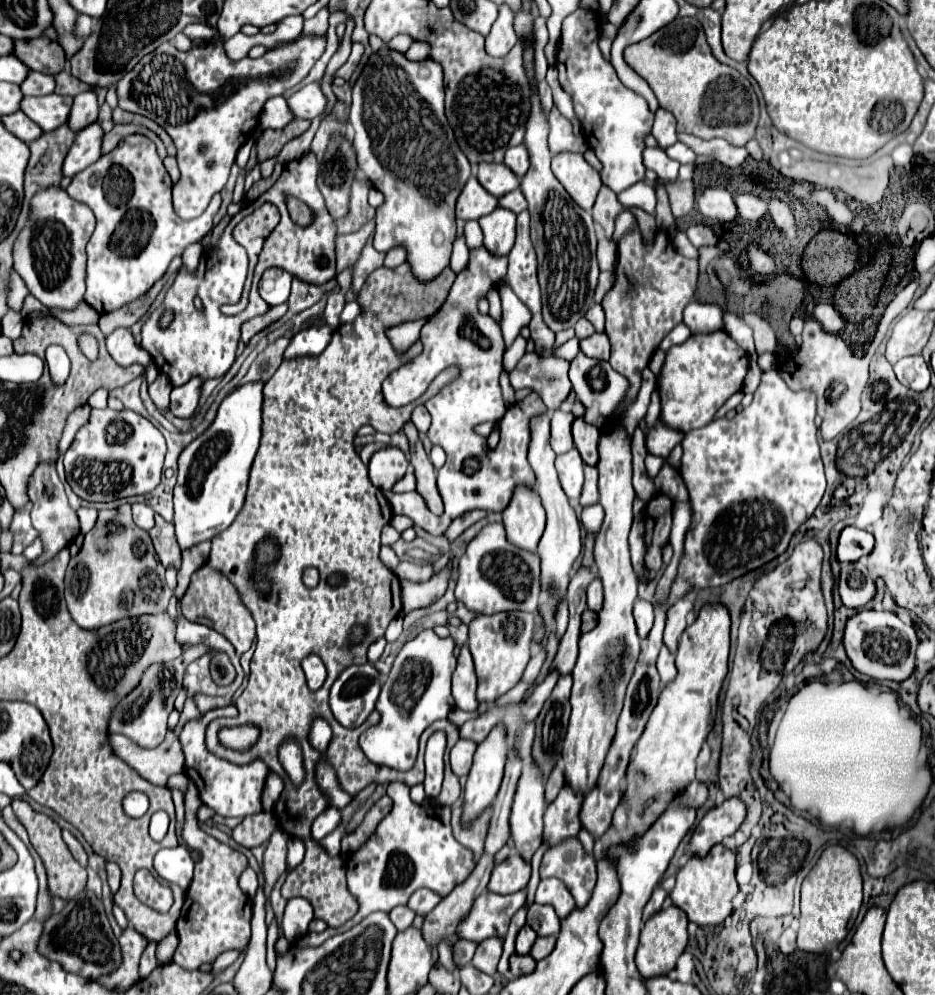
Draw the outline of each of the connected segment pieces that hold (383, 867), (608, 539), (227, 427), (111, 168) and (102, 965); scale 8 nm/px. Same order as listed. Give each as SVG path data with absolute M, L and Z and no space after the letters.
M399 781L387 785L387 795L393 799L389 815L381 819L375 833L349 855L347 863L347 885L361 905L359 913L341 927L327 927L323 933L307 933L307 937L297 945L321 945L329 937L351 929L375 911L391 911L397 905L407 905L411 893L421 887L445 897L455 885L459 885L459 881L465 881L471 867L475 867L473 853L453 839L449 807L421 807L413 803L409 787Z
M609 419L607 433L599 441L599 503L605 509L605 519L601 529L595 533L593 557L603 583L603 607L597 613L597 625L593 631L583 633L579 639L579 655L573 667L573 691L571 691L571 721L567 737L563 743L563 763L565 777L579 789L579 793L589 793L595 787L599 769L603 767L603 757L615 735L615 725L619 719L619 709L623 707L623 693L627 681L631 679L631 669L635 667L635 657L639 657L639 635L633 621L633 603L637 599L637 575L629 557L629 529L631 529L631 505L635 491L631 485L631 441L623 427Z
M257 381L237 387L223 399L209 429L181 451L177 461L177 485L173 491L173 525L181 549L189 549L201 541L213 539L217 533L231 525L231 521L243 507L251 461L257 453L261 437L261 405L263 383Z
M137 133L123 137L111 153L77 173L65 191L71 199L85 203L97 219L87 243L85 277L85 303L97 313L109 313L145 295L163 277L173 257L213 229L213 217L221 205L221 195L217 193L201 217L193 221L179 219L171 203L171 179L157 155L155 143Z
M83 889L79 897L65 905L63 911L53 913L43 921L43 933L39 937L37 951L47 959L57 961L63 969L85 979L97 979L103 973L111 973L119 967L121 961L119 943L105 917L103 903L89 889Z

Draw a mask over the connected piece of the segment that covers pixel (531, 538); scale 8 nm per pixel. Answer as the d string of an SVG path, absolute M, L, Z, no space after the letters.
M517 485L509 505L503 511L507 539L521 549L537 549L545 529L545 509L539 495L529 485Z

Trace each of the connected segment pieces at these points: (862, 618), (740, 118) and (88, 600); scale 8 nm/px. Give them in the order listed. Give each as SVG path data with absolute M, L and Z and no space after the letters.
M863 609L847 619L843 633L843 647L851 665L873 679L891 679L905 681L915 669L915 653L911 647L917 647L917 631L913 625L905 625L895 613Z
M677 17L673 23L659 29L651 37L629 45L623 51L623 59L637 75L641 75L649 83L649 87L653 89L659 101L659 107L675 115L677 133L691 133L701 139L723 137L735 147L743 147L749 139L755 137L755 127L759 121L759 103L751 83L739 71L719 63L711 55L711 49L703 37L703 29L699 29L699 21L695 21L693 17Z
M125 503L121 505L119 509L101 509L99 511L99 517L97 517L97 523L95 527L85 535L85 541L83 541L83 547L81 551L71 559L69 567L67 567L67 575L65 575L65 599L67 599L67 607L69 607L69 613L73 617L73 621L79 625L79 627L85 627L85 629L95 629L99 625L109 625L113 621L119 621L121 617L127 617L127 615L145 615L145 613L161 613L161 611L167 611L167 605L169 605L169 599L171 595L177 595L177 591L171 591L165 583L165 571L163 571L163 565L153 549L153 543L151 543L151 537L147 531L139 529L133 519L131 519L131 505Z

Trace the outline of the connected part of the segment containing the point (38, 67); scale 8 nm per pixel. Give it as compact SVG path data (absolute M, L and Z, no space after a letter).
M47 37L37 39L15 39L13 55L25 63L31 71L57 75L65 67L65 53L57 41Z

